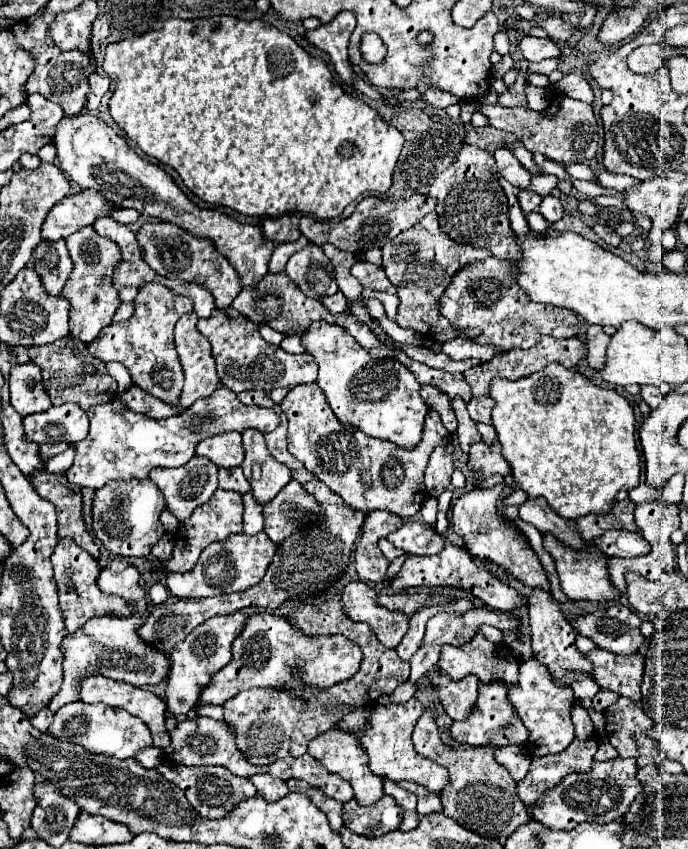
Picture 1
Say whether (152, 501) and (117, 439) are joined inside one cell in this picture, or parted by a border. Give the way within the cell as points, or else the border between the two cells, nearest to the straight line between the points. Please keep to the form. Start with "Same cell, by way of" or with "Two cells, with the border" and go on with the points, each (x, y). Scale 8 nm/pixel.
Two cells, with the border (95, 491), (98, 491), (100, 488), (103, 488), (108, 482), (111, 481), (142, 481), (148, 478)

